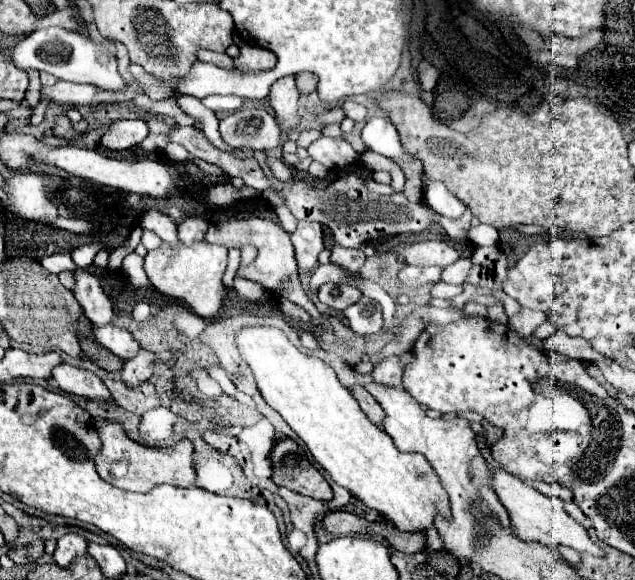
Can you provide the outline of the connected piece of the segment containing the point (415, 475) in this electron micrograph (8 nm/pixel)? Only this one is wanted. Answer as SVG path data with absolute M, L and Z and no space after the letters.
M267 326L243 328L237 334L237 346L245 362L251 366L265 402L283 416L283 420L293 428L293 432L297 432L297 436L307 444L313 458L331 474L331 478L339 486L351 490L351 494L357 500L361 500L367 508L377 510L401 532L425 532L427 528L433 526L433 520L439 514L449 520L449 500L437 476L433 474L433 468L427 464L425 456L399 452L389 434L379 430L367 418L367 414L361 410L353 394L337 380L333 368L329 368L323 360L315 356L299 352L279 328Z

